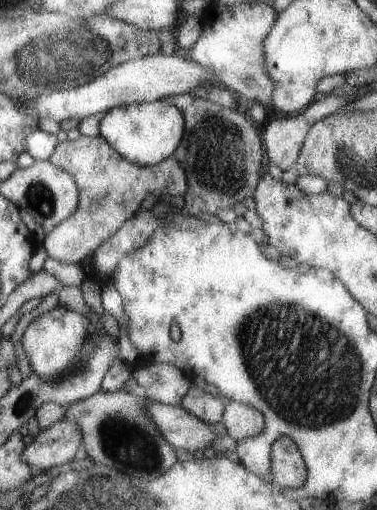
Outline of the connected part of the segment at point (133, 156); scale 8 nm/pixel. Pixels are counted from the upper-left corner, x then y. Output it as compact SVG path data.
M161 99L113 107L104 113L99 126L100 135L125 160L151 166L175 152L185 130L185 119L176 106Z

